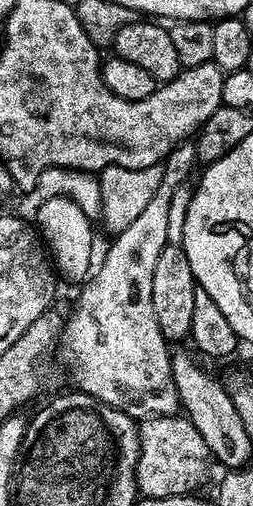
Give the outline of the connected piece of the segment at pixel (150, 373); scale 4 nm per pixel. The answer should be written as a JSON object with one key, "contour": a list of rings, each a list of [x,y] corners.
{"contour":[[[187,139],[178,145],[167,155],[164,168],[162,170],[162,178],[160,179],[160,187],[156,187],[156,195],[152,195],[151,201],[144,207],[144,215],[139,215],[136,223],[132,223],[122,233],[117,234],[113,238],[114,242],[110,245],[110,250],[106,253],[106,258],[102,261],[102,266],[97,266],[96,272],[93,274],[92,280],[98,284],[98,293],[89,283],[81,286],[82,294],[78,297],[78,302],[74,305],[74,310],[68,313],[66,317],[66,328],[62,331],[60,338],[61,348],[66,348],[66,361],[70,364],[70,377],[75,381],[77,388],[83,393],[92,395],[96,399],[100,399],[104,403],[108,403],[117,409],[125,409],[131,417],[135,419],[149,419],[151,417],[169,417],[177,414],[180,409],[178,392],[176,391],[176,383],[172,379],[172,367],[170,366],[171,346],[168,344],[164,334],[160,331],[160,323],[156,323],[156,311],[152,311],[152,270],[156,267],[156,258],[160,256],[160,251],[164,251],[164,247],[168,243],[168,209],[169,203],[172,202],[172,195],[181,185],[187,184],[191,180],[190,172],[193,171],[194,165],[199,164],[198,146],[193,140]]]}

